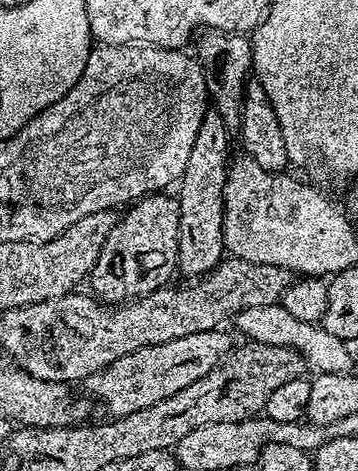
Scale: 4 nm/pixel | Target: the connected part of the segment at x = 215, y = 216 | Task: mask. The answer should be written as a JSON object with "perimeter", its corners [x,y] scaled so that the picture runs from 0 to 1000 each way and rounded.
{"perimeter":[[[575,238],[547,278],[547,304],[536,304],[525,346],[494,395],[500,401],[492,401],[503,439],[494,577],[511,580],[520,592],[550,592],[589,580],[626,552],[626,406],[648,340],[642,291],[648,299],[645,276],[634,274],[626,253],[615,253],[603,238]]]}

